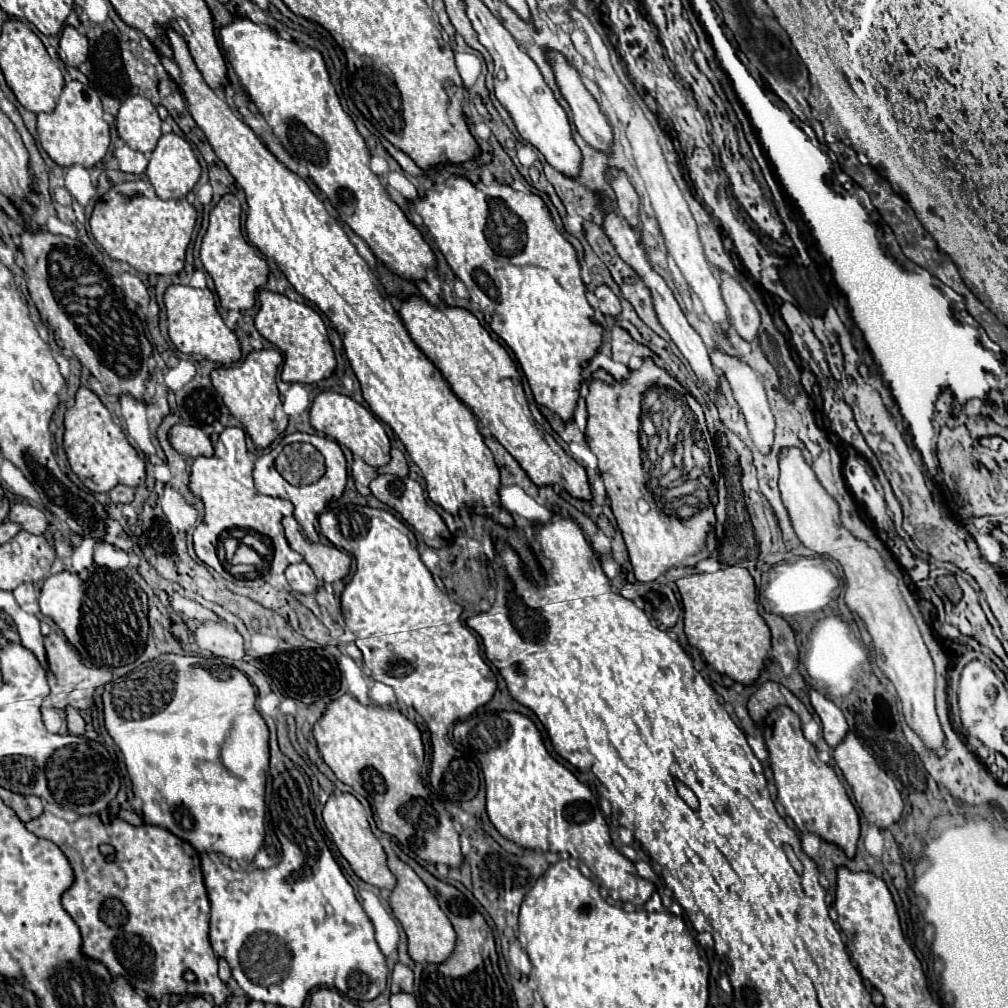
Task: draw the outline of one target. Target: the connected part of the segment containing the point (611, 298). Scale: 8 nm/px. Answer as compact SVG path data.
M605 285L597 287L597 289L595 289L595 295L597 295L597 299L599 299L599 309L601 309L603 315L617 317L617 315L621 313L621 303L619 303L617 295L615 295L609 287L605 287Z

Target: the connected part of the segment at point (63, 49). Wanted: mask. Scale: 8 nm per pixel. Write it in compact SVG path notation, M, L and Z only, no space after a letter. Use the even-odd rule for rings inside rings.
M67 25L63 29L61 41L59 41L59 57L65 65L69 67L79 67L81 63L87 61L89 55L89 45L87 45L87 37L81 35L75 27Z

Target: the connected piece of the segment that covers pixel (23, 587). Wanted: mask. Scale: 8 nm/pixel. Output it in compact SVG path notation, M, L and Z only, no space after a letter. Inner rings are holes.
M21 583L17 589L13 589L13 595L15 595L15 601L17 601L17 603L37 601L37 591L35 591L33 585L29 585L29 583Z

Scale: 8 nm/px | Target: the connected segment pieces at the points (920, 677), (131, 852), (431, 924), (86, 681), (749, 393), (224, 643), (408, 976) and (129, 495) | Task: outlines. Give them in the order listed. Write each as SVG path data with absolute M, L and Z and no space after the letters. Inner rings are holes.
M783 447L777 457L779 457L781 499L799 541L807 549L819 555L829 555L841 563L847 581L845 603L851 611L855 611L863 619L869 635L873 637L877 665L895 685L907 725L925 741L929 749L933 749L937 755L943 755L945 737L935 713L935 699L933 699L933 689L935 689L933 661L921 639L915 619L907 603L903 601L903 595L897 587L897 577L885 567L885 561L873 547L869 547L865 541L857 539L849 529L843 527L837 501L825 491L815 471L803 457L803 451L799 447Z
M45 811L41 817L25 823L25 827L37 837L53 841L65 853L65 857L69 859L75 871L73 887L63 893L63 907L81 929L83 953L103 961L103 965L107 965L113 977L119 977L119 975L125 977L131 985L143 989L155 999L161 999L165 993L179 993L179 995L191 995L191 997L207 995L207 997L213 997L217 1005L225 1003L229 991L217 977L217 957L209 941L211 903L203 883L199 853L187 841L175 837L171 831L157 825L133 827L117 815L111 819L109 825L105 825L99 817L81 817L69 823ZM103 843L115 849L113 861L107 861L107 857L99 851ZM107 897L121 899L121 903L129 911L129 921L121 929L111 929L99 919L99 905ZM187 971L191 971L197 977L197 981L193 983L185 981L183 975Z
M399 857L387 859L391 873L397 877L397 885L391 891L391 909L395 909L395 917L401 923L405 935L407 935L407 951L409 957L417 963L445 963L455 949L455 931L447 915L439 909L437 899L429 893L425 883L417 877L417 873L403 863Z
M55 632L49 633L45 637L45 650L49 666L49 687L51 687L51 703L53 707L65 709L67 705L73 705L77 709L87 709L91 705L93 691L99 685L105 685L111 681L111 671L107 667L87 667L81 662L81 657L77 650L63 636Z
M709 349L709 357L711 357L711 363L713 367L717 367L723 377L729 381L731 385L731 391L735 395L735 401L739 403L743 415L745 415L745 421L747 421L747 427L751 431L751 437L753 437L753 443L757 445L757 449L761 453L767 453L771 449L771 441L773 441L773 429L775 429L775 419L773 419L773 413L771 413L771 407L767 403L767 395L765 395L765 389L763 389L763 383L759 379L759 375L755 373L755 369L751 369L743 359L735 357L735 355L727 355L723 349Z
M203 623L195 631L195 639L201 649L207 649L217 657L227 657L227 659L245 657L243 637L237 633L237 629L233 625Z
M395 963L393 973L391 973L391 991L405 991L411 993L413 991L413 971L403 965L403 963Z
M117 485L117 487L113 487L109 491L109 497L115 503L131 503L133 501L133 495L135 495L135 489L133 487L127 487L127 485Z

